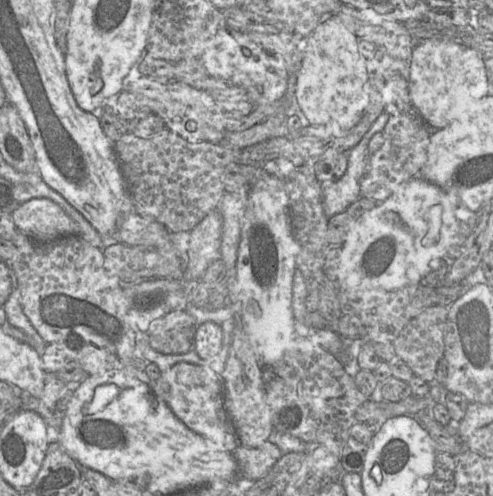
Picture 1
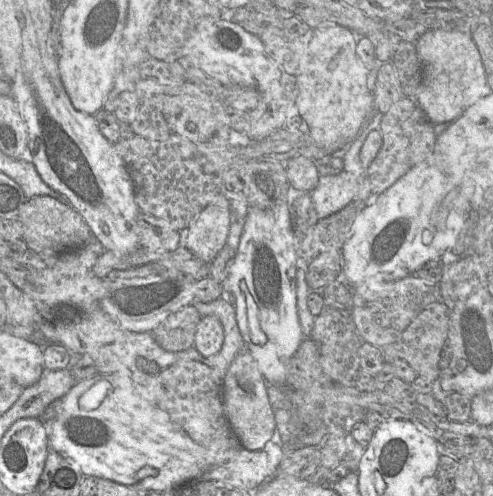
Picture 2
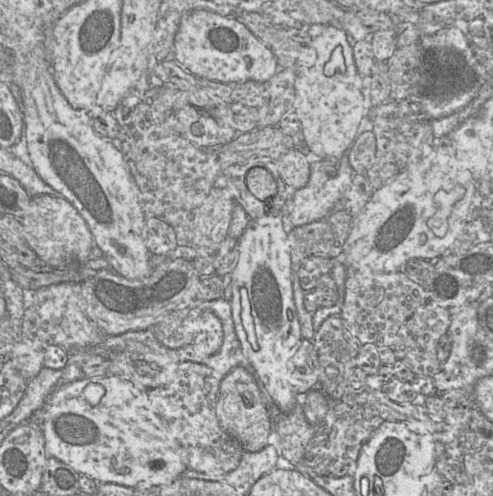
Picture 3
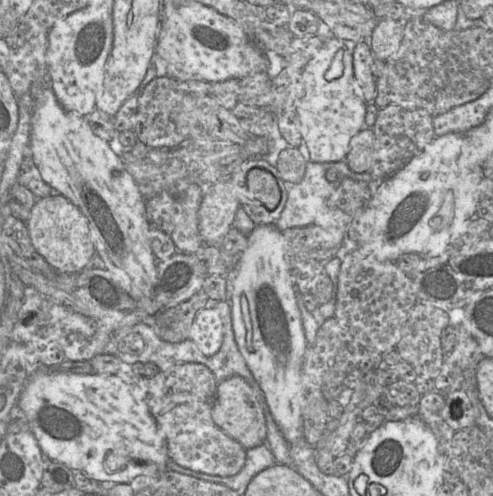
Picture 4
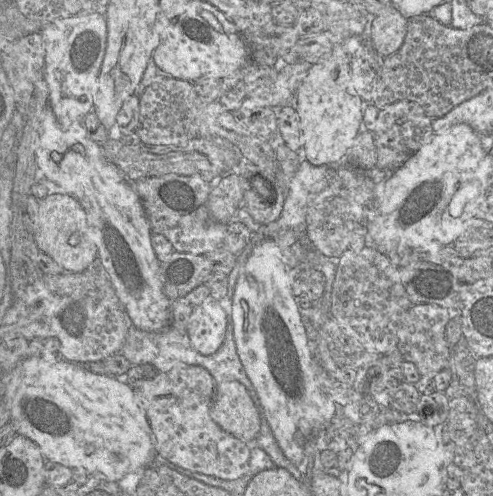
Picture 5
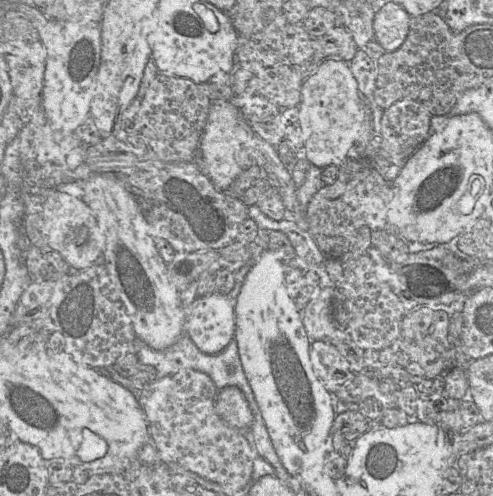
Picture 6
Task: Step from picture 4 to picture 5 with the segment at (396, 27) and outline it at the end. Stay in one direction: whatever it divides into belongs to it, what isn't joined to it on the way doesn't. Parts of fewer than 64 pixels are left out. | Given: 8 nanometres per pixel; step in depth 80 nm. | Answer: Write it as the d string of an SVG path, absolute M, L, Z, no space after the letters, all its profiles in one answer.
M395 7L370 16L370 38L376 53L386 58L397 52L407 33L408 19Z

